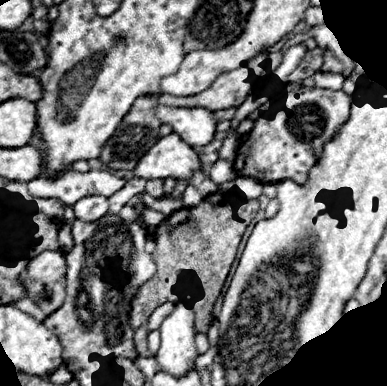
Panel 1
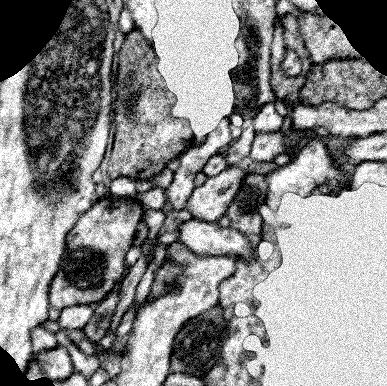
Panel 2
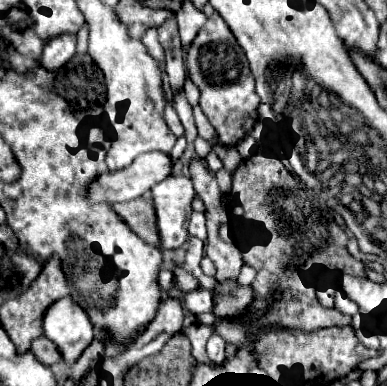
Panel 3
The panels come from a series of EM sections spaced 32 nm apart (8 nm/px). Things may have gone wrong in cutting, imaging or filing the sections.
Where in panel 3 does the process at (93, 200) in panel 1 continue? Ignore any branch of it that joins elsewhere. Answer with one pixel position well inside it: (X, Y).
(202, 301)

